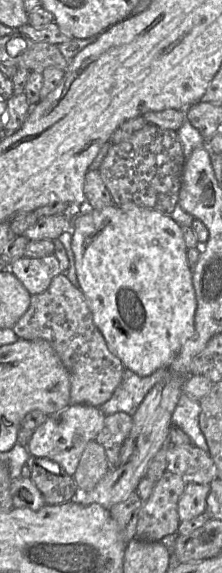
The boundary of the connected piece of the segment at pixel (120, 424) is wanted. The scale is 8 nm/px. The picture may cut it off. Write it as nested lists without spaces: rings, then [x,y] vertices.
[[[116,412],[105,417],[104,427],[96,441],[104,448],[109,467],[118,463],[121,447],[132,426],[133,418],[126,412]]]

